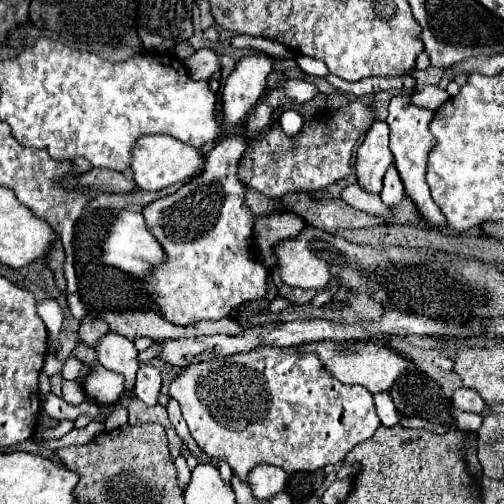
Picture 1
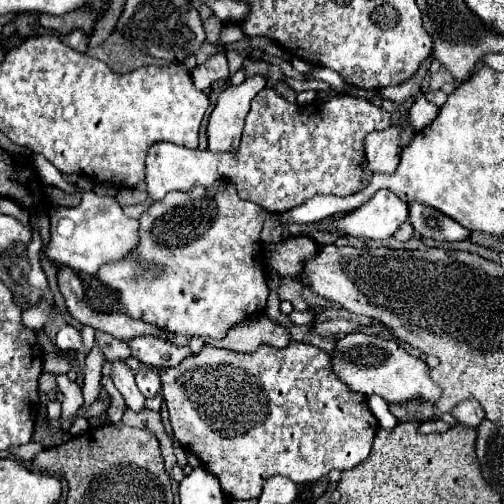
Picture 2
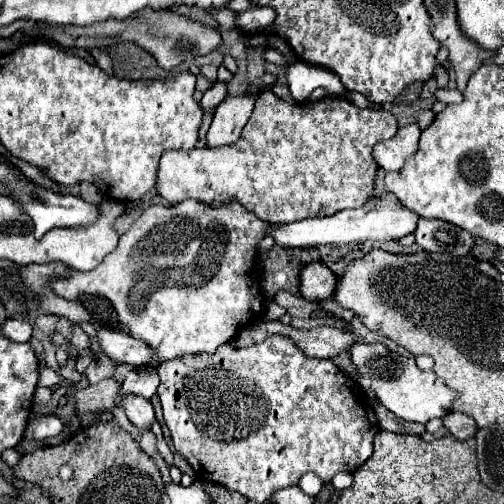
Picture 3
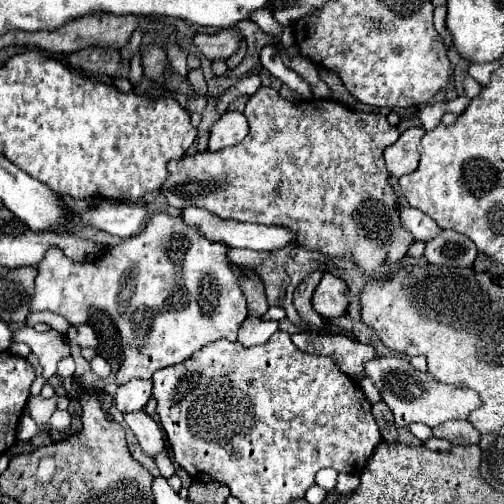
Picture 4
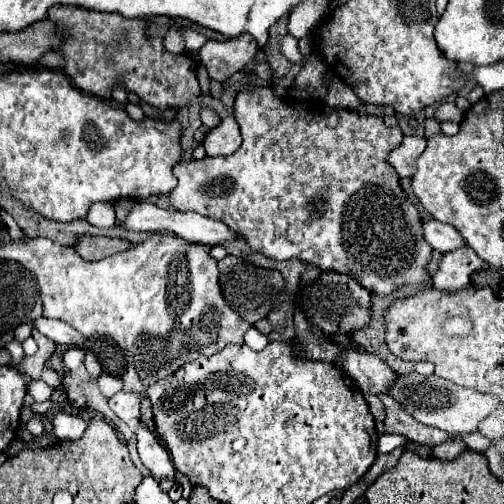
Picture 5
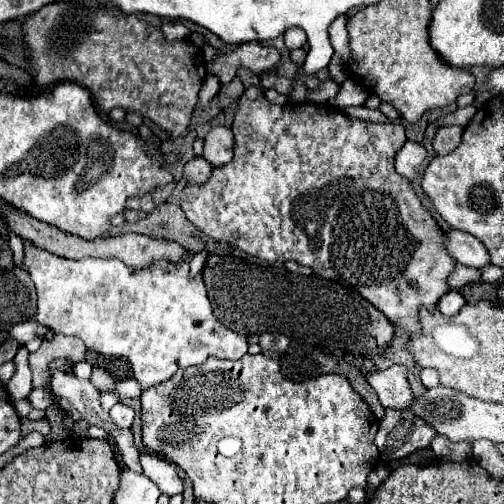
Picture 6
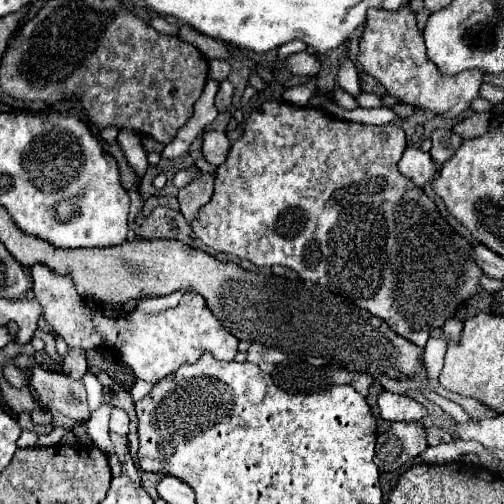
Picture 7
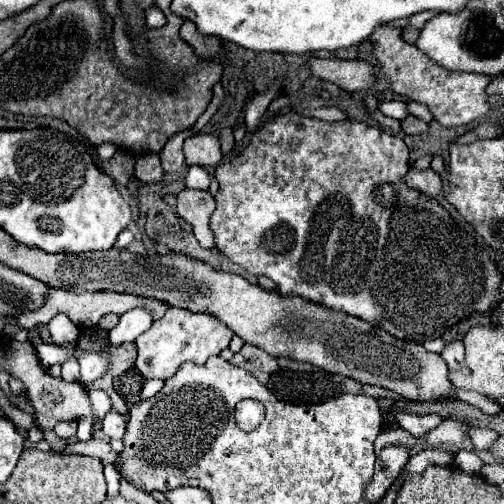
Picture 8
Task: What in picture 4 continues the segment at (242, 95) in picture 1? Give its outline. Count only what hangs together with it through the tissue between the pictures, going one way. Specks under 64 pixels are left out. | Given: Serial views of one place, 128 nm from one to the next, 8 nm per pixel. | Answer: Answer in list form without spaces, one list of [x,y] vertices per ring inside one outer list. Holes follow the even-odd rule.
[[[226,112],[210,128],[208,150],[216,152],[216,150],[224,150],[228,146],[240,144],[246,134],[248,134],[246,118],[240,112]],[[152,214],[148,224],[144,226],[144,230],[138,234],[138,236],[132,236],[124,242],[120,242],[118,246],[110,248],[104,256],[100,256],[98,260],[94,260],[92,264],[78,264],[78,262],[72,262],[64,256],[64,252],[60,252],[60,248],[50,248],[46,254],[44,254],[44,260],[40,260],[40,264],[36,264],[36,270],[38,270],[38,276],[36,276],[36,290],[34,290],[34,296],[32,296],[32,310],[50,310],[54,314],[60,314],[64,316],[70,324],[86,324],[88,322],[88,312],[94,308],[94,310],[100,310],[100,312],[106,312],[114,324],[118,326],[120,330],[120,338],[122,338],[122,348],[124,348],[124,356],[122,356],[122,366],[120,370],[116,372],[116,386],[122,386],[126,384],[128,380],[132,378],[144,378],[144,380],[150,380],[158,370],[162,368],[168,368],[168,366],[174,366],[186,358],[190,358],[196,350],[200,350],[202,346],[210,344],[210,342],[216,342],[220,338],[226,338],[230,342],[236,342],[236,336],[238,336],[238,328],[242,326],[242,322],[246,320],[246,298],[244,294],[240,292],[238,288],[238,282],[236,282],[236,276],[232,274],[230,266],[228,266],[228,258],[226,258],[226,246],[224,244],[216,244],[216,242],[210,242],[206,240],[204,236],[196,234],[192,228],[188,228],[180,216],[168,216],[168,214]]]

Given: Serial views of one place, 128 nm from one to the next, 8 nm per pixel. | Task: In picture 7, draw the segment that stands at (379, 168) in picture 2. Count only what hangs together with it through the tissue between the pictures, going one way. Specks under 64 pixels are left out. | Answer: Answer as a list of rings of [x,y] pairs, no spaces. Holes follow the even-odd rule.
[[[414,146],[406,148],[402,160],[398,162],[398,170],[406,178],[410,178],[414,184],[418,184],[420,188],[424,188],[436,176],[436,168],[434,168],[430,154],[422,152],[420,148],[414,148]]]

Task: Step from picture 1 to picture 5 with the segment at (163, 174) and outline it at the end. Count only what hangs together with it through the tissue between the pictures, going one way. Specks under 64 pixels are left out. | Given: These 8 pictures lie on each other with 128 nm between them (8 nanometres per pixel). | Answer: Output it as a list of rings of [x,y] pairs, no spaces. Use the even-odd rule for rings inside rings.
[[[262,86],[246,88],[246,90],[238,92],[236,102],[234,102],[234,118],[240,124],[242,146],[232,156],[216,156],[216,158],[206,156],[204,160],[190,160],[190,162],[174,166],[174,176],[178,178],[178,186],[168,196],[176,210],[196,212],[200,216],[216,218],[216,220],[228,224],[228,228],[232,228],[232,232],[236,232],[242,240],[246,240],[250,248],[254,248],[256,252],[260,252],[268,258],[274,258],[274,260],[298,258],[298,260],[316,264],[320,270],[334,270],[338,274],[354,276],[360,286],[364,286],[366,290],[370,290],[376,296],[378,294],[390,296],[406,286],[426,288],[432,284],[432,280],[430,280],[432,276],[426,270],[426,266],[432,260],[434,250],[432,250],[432,246],[426,244],[424,232],[420,232],[422,216],[420,216],[418,208],[404,194],[404,190],[400,186],[398,172],[388,164],[388,154],[402,142],[402,130],[398,126],[388,128],[382,124],[380,116],[366,116],[366,114],[358,114],[358,112],[352,112],[346,108],[334,108],[334,106],[328,106],[326,102],[300,102],[300,100],[284,100],[284,98],[278,100],[272,94],[272,88],[262,88]]]

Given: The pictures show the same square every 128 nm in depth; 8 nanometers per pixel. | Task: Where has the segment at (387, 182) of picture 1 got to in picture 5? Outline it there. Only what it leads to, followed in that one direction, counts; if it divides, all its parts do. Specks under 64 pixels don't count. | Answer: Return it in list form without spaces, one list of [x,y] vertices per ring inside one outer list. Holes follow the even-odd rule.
[[[136,202],[134,210],[130,212],[130,216],[122,222],[124,228],[128,230],[144,230],[144,232],[170,232],[176,234],[188,242],[198,242],[198,244],[216,244],[216,242],[226,242],[226,240],[236,240],[238,236],[228,230],[226,224],[218,222],[218,220],[208,220],[206,216],[198,216],[196,212],[178,212],[178,210],[162,210],[156,204],[150,202]],[[438,220],[424,222],[424,238],[434,250],[438,250],[442,254],[466,246],[464,238],[460,236],[460,232],[456,232],[456,228],[452,228],[450,224],[442,224]]]

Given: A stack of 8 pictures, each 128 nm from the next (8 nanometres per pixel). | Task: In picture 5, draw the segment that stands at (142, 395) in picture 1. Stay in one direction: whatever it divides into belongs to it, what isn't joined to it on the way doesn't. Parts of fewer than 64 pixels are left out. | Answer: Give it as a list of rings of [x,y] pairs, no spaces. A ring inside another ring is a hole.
[[[120,392],[108,400],[110,408],[116,412],[116,416],[122,422],[136,422],[140,418],[140,398],[138,394],[132,392]]]

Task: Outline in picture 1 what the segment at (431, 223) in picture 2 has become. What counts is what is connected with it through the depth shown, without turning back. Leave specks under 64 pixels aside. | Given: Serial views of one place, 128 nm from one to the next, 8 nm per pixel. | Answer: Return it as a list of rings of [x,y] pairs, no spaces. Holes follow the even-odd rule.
[[[394,96],[390,100],[390,106],[388,106],[388,120],[386,122],[390,126],[390,150],[394,154],[394,160],[396,160],[394,164],[396,164],[396,170],[400,172],[402,184],[406,188],[406,194],[414,202],[418,214],[424,218],[426,226],[430,226],[430,228],[444,228],[446,226],[446,218],[440,212],[440,208],[436,206],[436,202],[432,200],[430,188],[428,188],[428,184],[424,180],[426,154],[428,154],[428,150],[434,144],[434,138],[432,138],[432,134],[428,130],[428,124],[430,124],[432,118],[434,118],[434,112],[426,110],[426,108],[420,108],[420,106],[414,106],[410,96]]]

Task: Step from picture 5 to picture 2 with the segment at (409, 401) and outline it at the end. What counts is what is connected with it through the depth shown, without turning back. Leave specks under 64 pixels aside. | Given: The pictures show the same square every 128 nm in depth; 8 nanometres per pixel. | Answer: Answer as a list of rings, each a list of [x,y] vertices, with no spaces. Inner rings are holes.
[[[348,334],[340,338],[332,354],[332,366],[338,378],[344,380],[352,390],[362,392],[366,396],[378,394],[388,404],[420,400],[436,406],[442,396],[442,388],[430,378],[430,370],[420,358],[410,356],[392,340],[378,338],[372,334]]]

